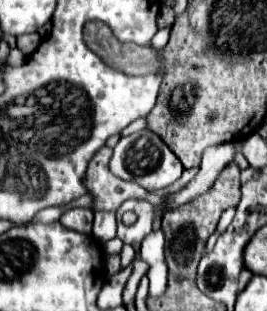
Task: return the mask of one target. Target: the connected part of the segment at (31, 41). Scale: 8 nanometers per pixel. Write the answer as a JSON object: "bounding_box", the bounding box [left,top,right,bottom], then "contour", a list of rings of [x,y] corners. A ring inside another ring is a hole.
{"bounding_box":[18,32,40,56],"contour":[[[36,32],[34,34],[22,34],[22,36],[18,36],[18,48],[26,56],[30,56],[38,48],[38,44],[40,44],[40,36]]]}

